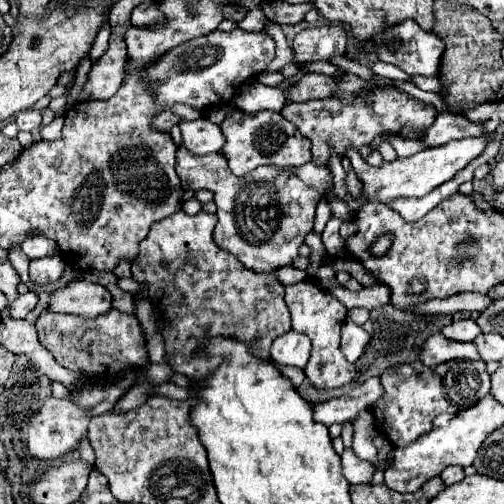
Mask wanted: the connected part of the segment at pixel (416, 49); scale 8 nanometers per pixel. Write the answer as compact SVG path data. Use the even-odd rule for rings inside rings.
M402 20L400 24L394 24L390 28L384 28L384 32L376 34L370 44L374 46L374 54L382 62L390 62L404 70L406 74L420 74L420 76L438 76L440 56L444 52L444 42L434 36L432 32L422 30L414 20Z

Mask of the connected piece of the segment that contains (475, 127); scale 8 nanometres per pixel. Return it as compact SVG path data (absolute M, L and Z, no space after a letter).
M440 112L430 128L426 128L424 136L420 142L426 148L436 148L442 144L448 144L452 140L468 138L468 136L480 136L484 134L482 126L476 122L470 122L466 116L460 114L450 114L450 112Z

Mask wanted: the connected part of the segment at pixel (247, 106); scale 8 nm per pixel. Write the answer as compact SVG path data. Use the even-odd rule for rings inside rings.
M252 80L252 82L244 84L244 88L240 88L240 92L236 92L234 104L248 114L254 114L260 110L280 112L286 104L286 94L282 88L264 86L258 80Z

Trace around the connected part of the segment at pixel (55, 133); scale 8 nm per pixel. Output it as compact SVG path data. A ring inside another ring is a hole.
M56 116L48 126L42 128L42 138L44 140L56 140L62 136L62 128L64 128L64 118Z

